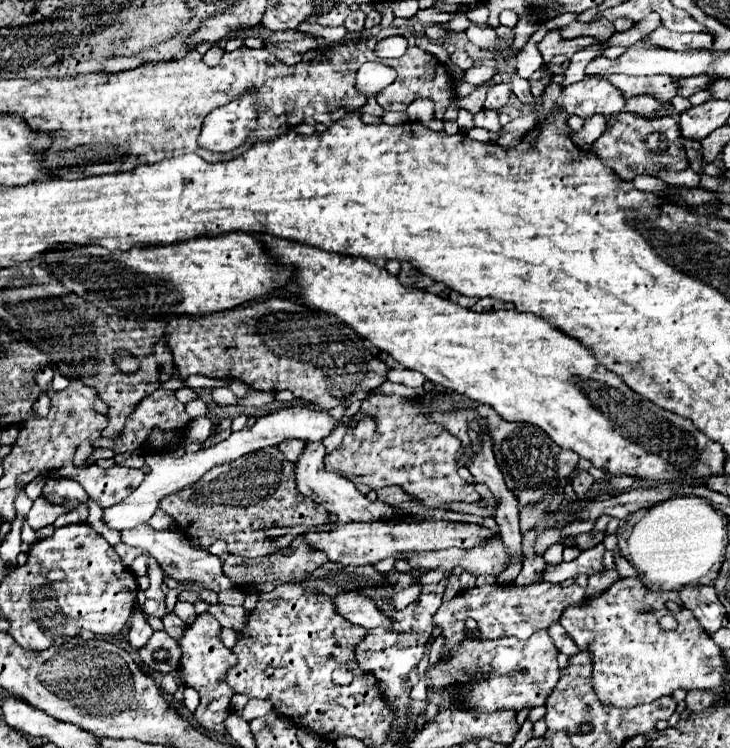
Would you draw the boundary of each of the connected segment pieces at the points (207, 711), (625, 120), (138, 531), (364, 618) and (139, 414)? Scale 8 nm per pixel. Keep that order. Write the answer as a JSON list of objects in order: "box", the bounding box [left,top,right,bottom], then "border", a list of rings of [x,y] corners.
[{"box":[178,613,236,729],"border":[[[204,613],[204,615],[198,615],[198,619],[192,625],[186,627],[184,635],[178,641],[182,647],[180,665],[184,671],[184,681],[186,681],[186,685],[194,687],[200,693],[196,721],[206,729],[220,729],[222,727],[222,721],[230,713],[230,699],[234,695],[234,691],[226,685],[224,677],[226,677],[226,671],[232,665],[236,665],[236,655],[222,645],[218,631],[220,631],[220,623],[212,615]]]},{"box":[590,113,688,181],"border":[[[616,113],[608,117],[606,131],[600,139],[596,139],[596,149],[590,151],[594,151],[604,161],[604,165],[608,165],[626,181],[642,173],[652,175],[658,169],[682,171],[688,167],[688,157],[684,149],[680,149],[680,127],[676,119],[670,115],[652,121],[648,117],[640,117],[634,113]]]},{"box":[122,523,234,593],"border":[[[144,523],[144,525],[138,525],[134,529],[124,529],[122,531],[122,541],[126,545],[138,547],[138,549],[150,553],[160,563],[160,567],[164,569],[164,573],[170,575],[176,581],[196,583],[196,585],[200,585],[204,589],[212,589],[216,593],[234,589],[230,577],[222,571],[222,561],[216,555],[212,555],[212,553],[208,553],[204,549],[194,547],[188,539],[178,539],[176,531],[156,531],[150,525]]]},{"box":[334,595,392,629],"border":[[[342,595],[334,599],[336,611],[350,623],[362,625],[366,629],[376,629],[392,627],[392,619],[384,615],[374,601],[368,601],[368,597],[356,597],[356,595]]]},{"box":[93,389,190,453],"border":[[[156,389],[152,395],[140,401],[140,405],[128,417],[126,427],[116,439],[100,437],[94,441],[93,447],[108,447],[114,453],[136,451],[146,441],[154,425],[164,429],[176,429],[180,425],[186,425],[188,421],[190,417],[184,411],[184,405],[174,397],[174,391]]]}]

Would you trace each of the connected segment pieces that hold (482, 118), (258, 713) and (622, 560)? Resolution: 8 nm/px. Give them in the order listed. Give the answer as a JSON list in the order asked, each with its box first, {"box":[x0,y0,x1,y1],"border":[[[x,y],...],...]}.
[{"box":[474,109,500,131],"border":[[[480,109],[480,111],[474,115],[474,127],[482,127],[482,129],[488,129],[488,131],[500,131],[498,111]]]},{"box":[242,699,272,721],"border":[[[248,699],[244,711],[242,711],[242,717],[246,721],[252,721],[256,717],[264,717],[268,711],[272,711],[272,705],[268,705],[268,701],[264,699]]]},{"box":[614,553,636,577],"border":[[[614,553],[614,563],[616,563],[616,571],[620,573],[620,577],[636,577],[636,571],[634,571],[632,563],[624,555]]]}]

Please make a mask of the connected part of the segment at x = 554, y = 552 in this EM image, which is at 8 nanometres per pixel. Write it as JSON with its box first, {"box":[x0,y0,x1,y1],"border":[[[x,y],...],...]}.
{"box":[544,545,564,563],"border":[[[550,545],[550,549],[546,549],[546,553],[544,553],[544,561],[546,563],[562,563],[562,551],[564,551],[564,547],[562,545]]]}

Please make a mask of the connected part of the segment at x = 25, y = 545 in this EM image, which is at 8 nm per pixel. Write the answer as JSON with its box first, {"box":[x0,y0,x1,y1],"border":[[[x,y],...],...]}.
{"box":[21,521,37,553],"border":[[[24,521],[24,525],[22,525],[22,545],[21,545],[21,551],[28,553],[30,549],[30,543],[34,543],[37,541],[37,537],[35,535],[35,531],[33,529],[30,529],[30,525]]]}

